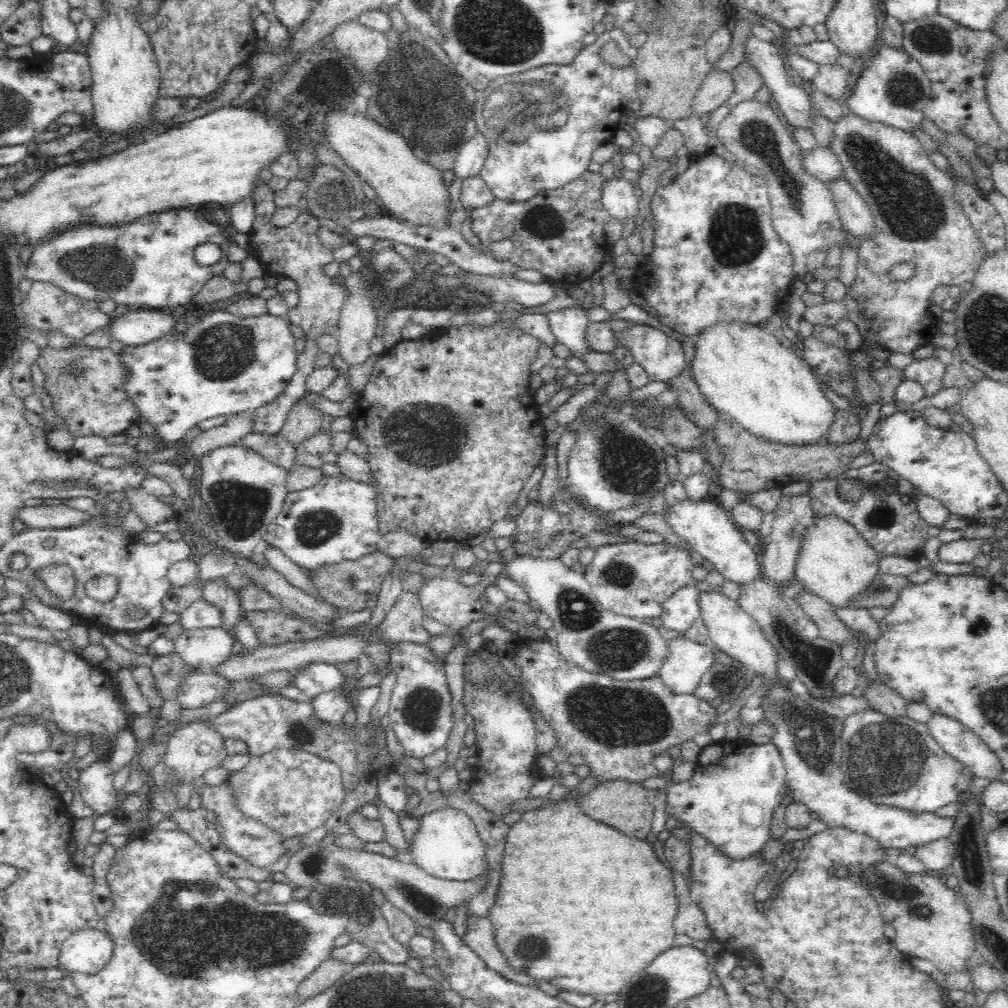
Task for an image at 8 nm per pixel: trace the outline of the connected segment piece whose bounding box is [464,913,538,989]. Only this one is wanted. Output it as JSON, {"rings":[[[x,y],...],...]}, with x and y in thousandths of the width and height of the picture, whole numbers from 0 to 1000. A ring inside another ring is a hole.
{"rings":[[[466,906],[463,908],[460,911],[461,937],[470,942],[485,960],[494,964],[499,970],[504,970],[504,972],[522,979],[534,981],[534,974],[530,970],[524,969],[522,966],[511,966],[502,957],[498,945],[490,936],[490,922],[488,922],[488,916],[484,914],[484,911]]]}

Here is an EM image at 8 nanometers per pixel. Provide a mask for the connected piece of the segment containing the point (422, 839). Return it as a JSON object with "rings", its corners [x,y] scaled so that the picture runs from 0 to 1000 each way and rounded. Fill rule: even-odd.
{"rings":[[[438,799],[417,813],[415,823],[407,833],[406,853],[421,865],[437,872],[465,874],[478,869],[483,862],[481,841],[470,814],[458,803]]]}

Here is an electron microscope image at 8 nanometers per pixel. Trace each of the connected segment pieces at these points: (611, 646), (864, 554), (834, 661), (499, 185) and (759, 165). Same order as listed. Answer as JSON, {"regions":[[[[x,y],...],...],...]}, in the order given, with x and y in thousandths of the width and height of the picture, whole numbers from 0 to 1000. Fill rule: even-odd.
{"regions":[[[[510,552],[497,565],[520,583],[527,598],[548,613],[555,648],[577,665],[597,668],[608,674],[646,672],[662,650],[660,635],[646,619],[599,603],[588,590],[580,571],[567,566],[556,555],[516,555]]],[[[829,509],[807,511],[805,519],[799,524],[793,538],[792,554],[788,560],[788,571],[800,584],[817,593],[826,601],[841,603],[839,599],[841,599],[843,592],[853,587],[872,568],[871,556],[870,548],[855,534],[851,525],[847,524],[843,517],[835,515]]],[[[758,569],[748,575],[736,576],[732,579],[732,585],[734,591],[731,598],[752,619],[760,633],[770,642],[775,653],[788,662],[792,675],[802,683],[802,689],[808,692],[831,689],[825,684],[825,675],[839,658],[833,650],[835,641],[813,631],[803,634],[792,627],[786,604],[778,594],[778,583],[763,576]]],[[[604,28],[592,36],[589,43],[573,52],[573,56],[565,63],[538,65],[526,71],[518,71],[510,77],[495,76],[484,88],[472,91],[470,119],[475,131],[482,134],[485,141],[485,152],[475,174],[491,196],[522,200],[534,190],[552,188],[582,169],[586,153],[591,147],[608,141],[615,113],[620,111],[623,102],[634,98],[634,73],[627,63],[630,62],[632,49],[626,46],[623,37],[617,28]],[[607,40],[623,58],[623,65],[607,65],[595,58],[595,48]]],[[[742,99],[728,104],[708,133],[734,163],[752,168],[758,175],[763,185],[767,224],[774,237],[784,243],[790,277],[795,278],[800,272],[800,255],[805,250],[815,248],[820,251],[825,244],[835,247],[840,242],[845,243],[833,223],[818,182],[795,169],[793,155],[796,149],[785,136],[778,117],[768,112],[761,102]]]]}

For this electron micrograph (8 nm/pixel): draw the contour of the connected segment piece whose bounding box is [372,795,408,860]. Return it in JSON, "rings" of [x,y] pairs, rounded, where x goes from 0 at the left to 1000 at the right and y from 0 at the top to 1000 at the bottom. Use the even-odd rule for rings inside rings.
{"rings":[[[374,789],[369,798],[375,802],[375,813],[379,816],[381,834],[392,841],[394,851],[405,852],[405,835],[401,823],[397,819],[397,808],[385,802],[385,799]]]}

